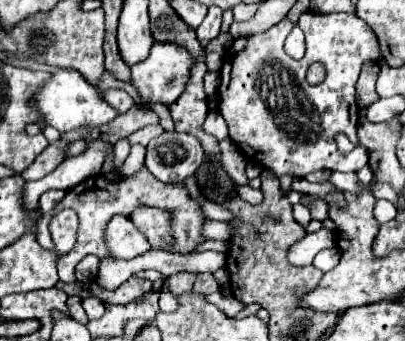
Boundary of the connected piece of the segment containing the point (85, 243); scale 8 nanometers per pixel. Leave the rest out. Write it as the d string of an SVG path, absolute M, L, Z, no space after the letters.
M146 168L136 172L130 180L110 180L110 178L104 178L104 176L92 176L92 178L84 180L80 186L76 186L74 190L68 190L64 202L60 202L56 206L56 212L66 210L66 208L74 210L78 214L78 220L80 220L74 248L68 254L60 254L58 256L60 280L62 282L76 282L74 268L88 254L94 254L98 258L110 256L108 250L106 250L106 244L104 244L104 226L106 226L106 222L114 214L130 216L130 212L136 206L140 206L140 204L168 208L168 210L174 212L174 220L172 220L174 238L176 238L174 252L186 254L186 252L194 250L204 240L202 234L200 234L200 226L204 222L204 214L200 212L198 204L188 196L188 190L182 184L162 184L160 180L154 180L154 176L150 176L150 172Z

